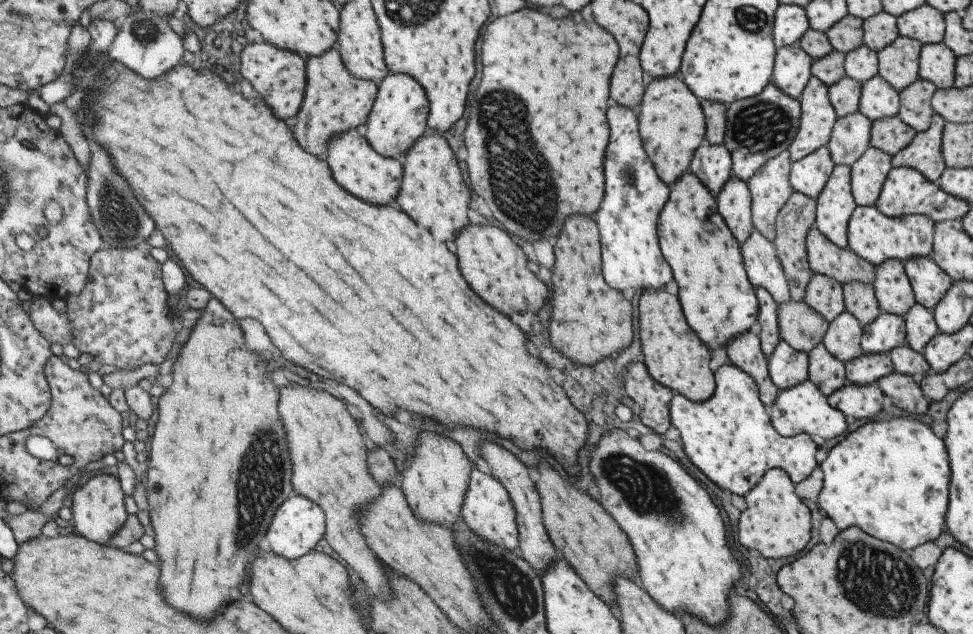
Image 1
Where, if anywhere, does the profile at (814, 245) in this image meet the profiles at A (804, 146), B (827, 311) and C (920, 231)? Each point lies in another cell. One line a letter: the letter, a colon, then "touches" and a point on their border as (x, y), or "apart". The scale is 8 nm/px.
A: apart
B: touches (827, 277)
C: touches (860, 257)

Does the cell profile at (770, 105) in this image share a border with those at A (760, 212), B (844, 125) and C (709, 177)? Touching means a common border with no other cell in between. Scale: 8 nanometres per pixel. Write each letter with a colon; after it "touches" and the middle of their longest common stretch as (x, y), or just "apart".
A: touches (763, 163)
B: apart
C: touches (729, 157)

